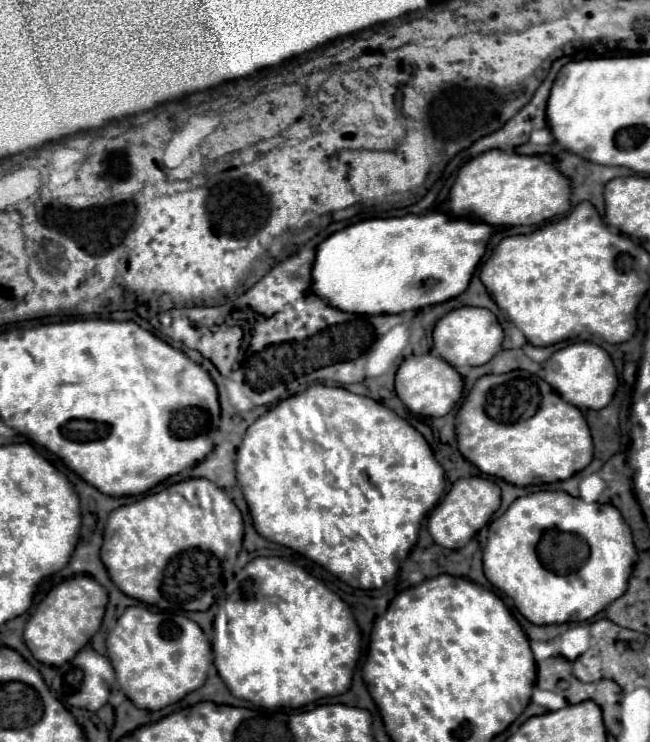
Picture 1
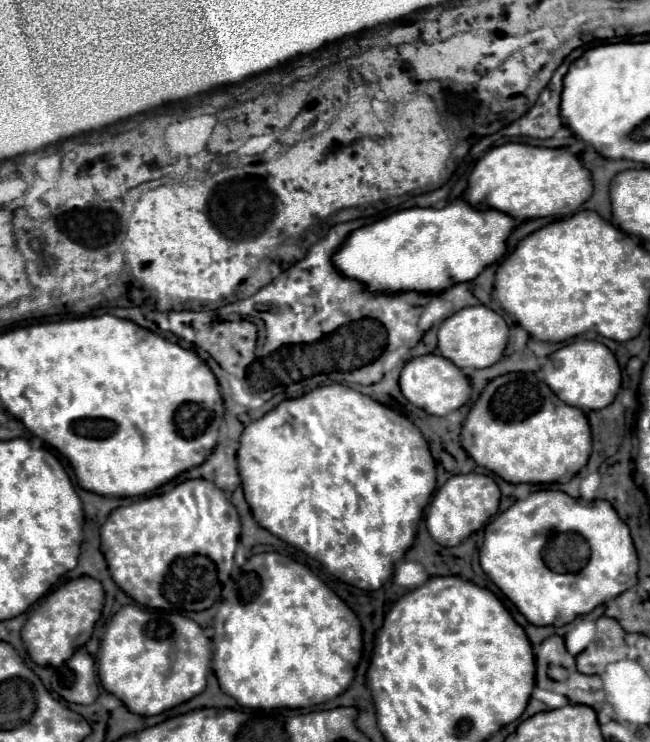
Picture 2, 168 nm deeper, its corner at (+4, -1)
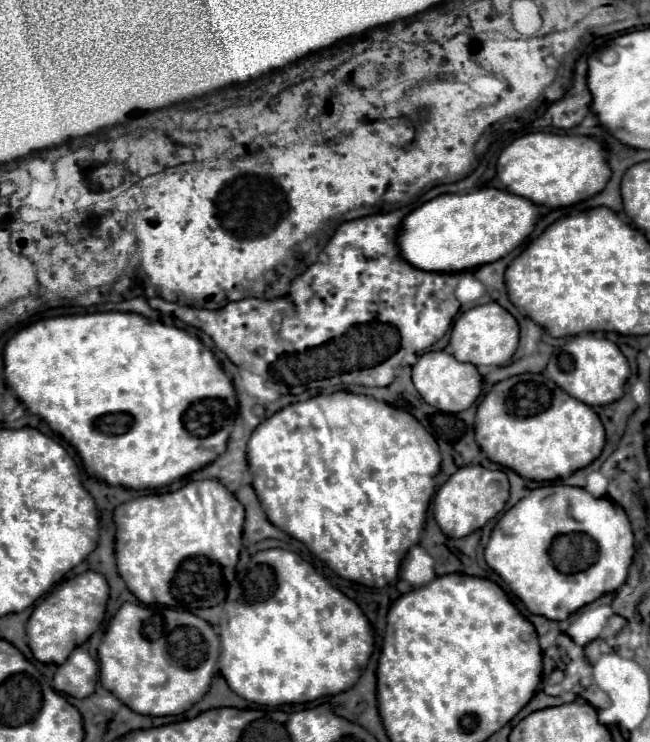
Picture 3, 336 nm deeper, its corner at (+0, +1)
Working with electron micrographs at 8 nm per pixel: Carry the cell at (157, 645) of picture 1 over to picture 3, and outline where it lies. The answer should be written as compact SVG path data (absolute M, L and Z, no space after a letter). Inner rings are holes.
M124 603L98 647L100 683L134 713L180 715L208 693L218 655L220 637L204 619L188 611L168 609L164 615L160 609Z

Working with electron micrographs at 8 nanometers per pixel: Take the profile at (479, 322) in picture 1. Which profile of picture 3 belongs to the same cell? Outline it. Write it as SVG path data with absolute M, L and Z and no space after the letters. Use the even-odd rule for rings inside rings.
M486 303L464 311L452 327L450 335L450 353L464 363L472 365L506 365L518 347L518 321L498 303Z

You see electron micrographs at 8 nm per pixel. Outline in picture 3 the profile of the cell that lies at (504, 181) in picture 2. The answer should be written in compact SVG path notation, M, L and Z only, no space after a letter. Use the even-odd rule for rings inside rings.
M528 133L510 143L496 163L496 177L510 193L546 207L570 207L586 201L606 187L610 175L602 143L586 135Z

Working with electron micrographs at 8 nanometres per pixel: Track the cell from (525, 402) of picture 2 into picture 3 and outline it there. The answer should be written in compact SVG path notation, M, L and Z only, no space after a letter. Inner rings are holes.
M524 373L496 383L482 399L476 411L476 441L490 461L500 463L532 481L554 481L570 477L574 471L590 465L596 457L600 457L606 435L600 417L592 407L576 401L574 397L568 397L568 393L564 393L554 381L542 377L540 373Z

